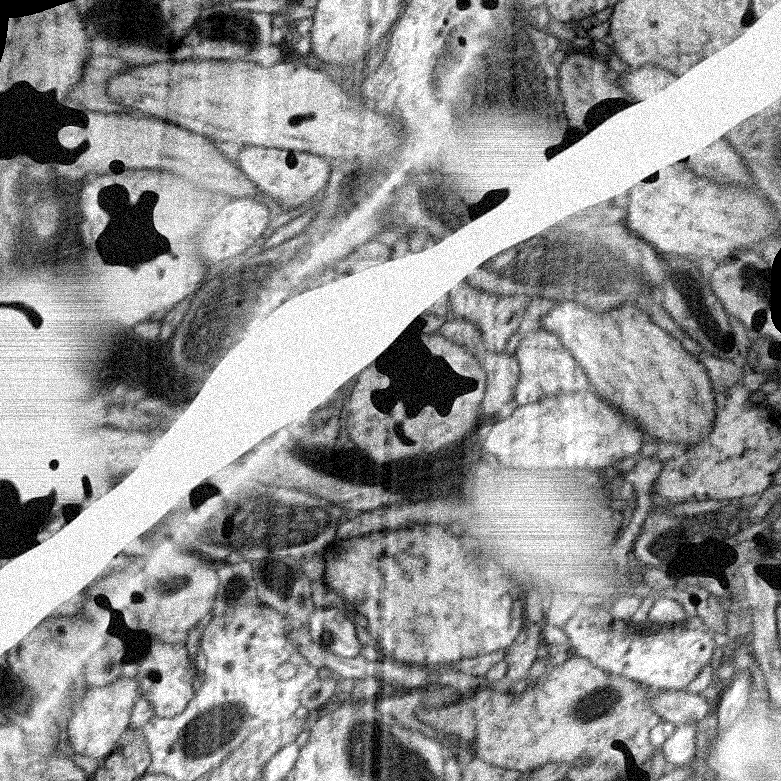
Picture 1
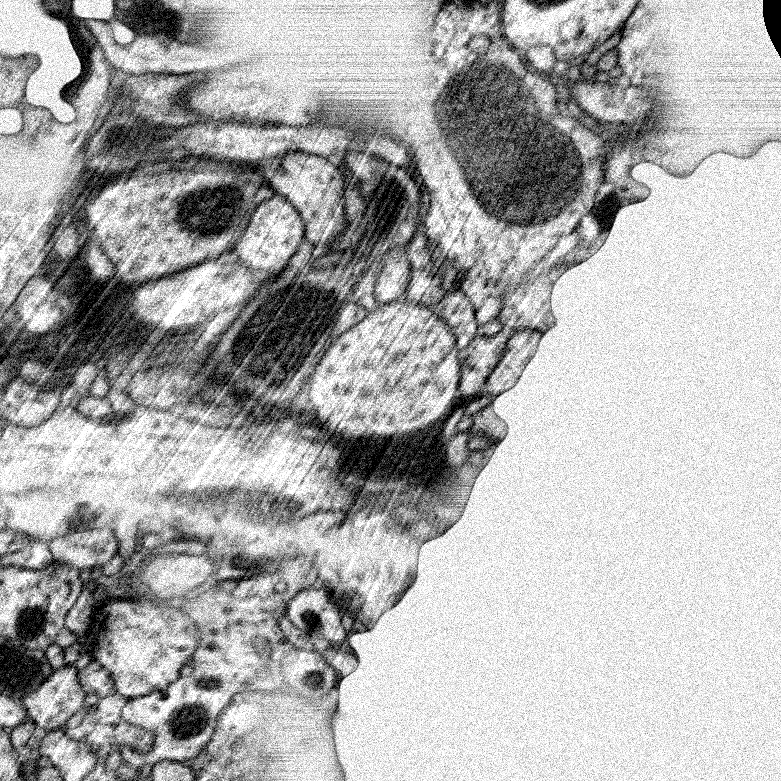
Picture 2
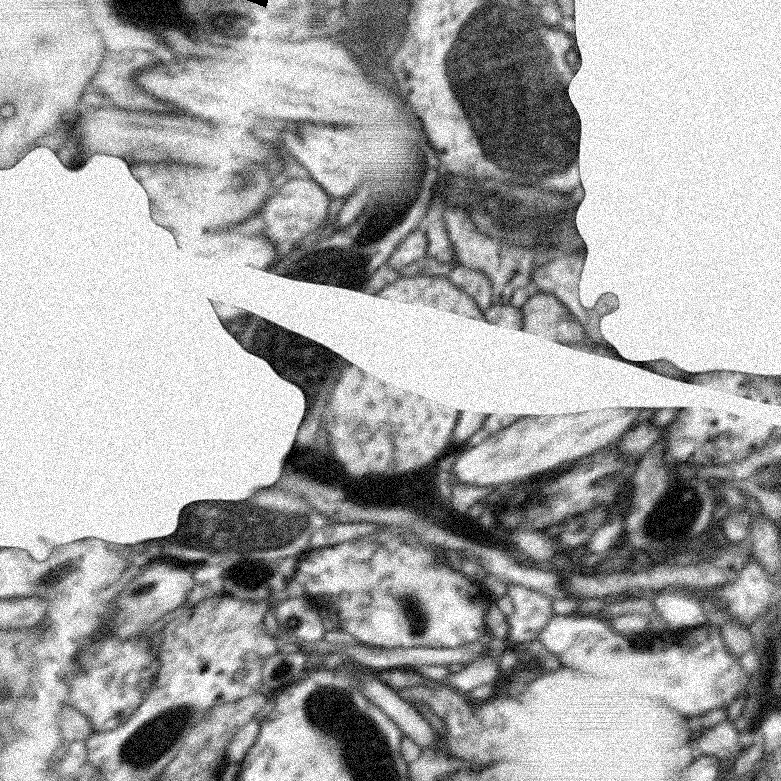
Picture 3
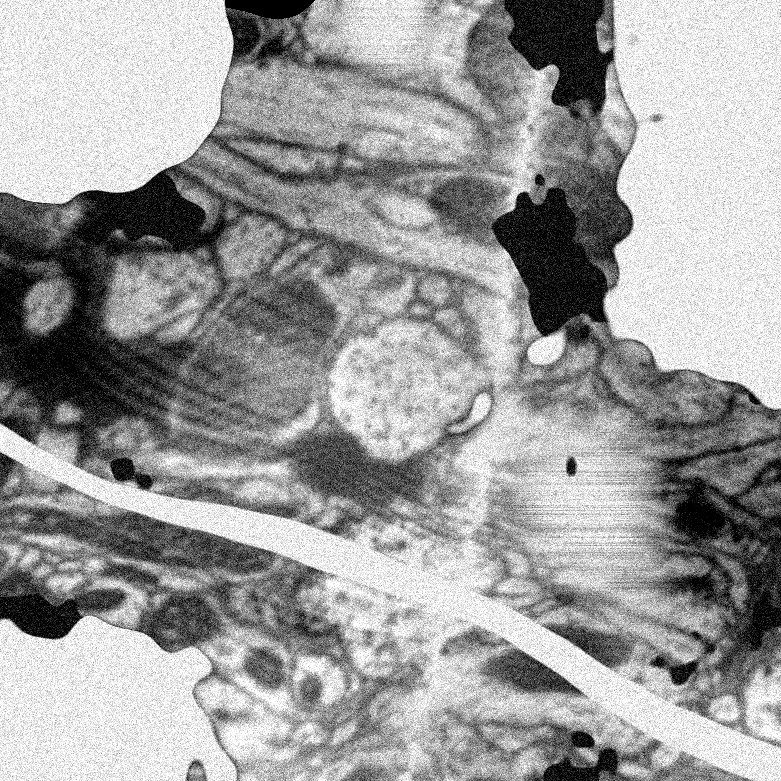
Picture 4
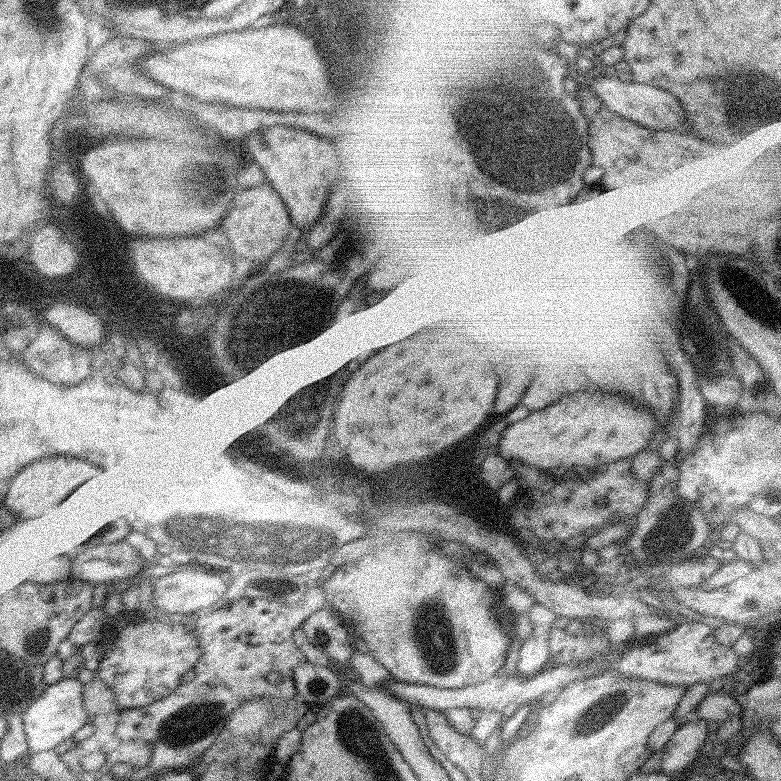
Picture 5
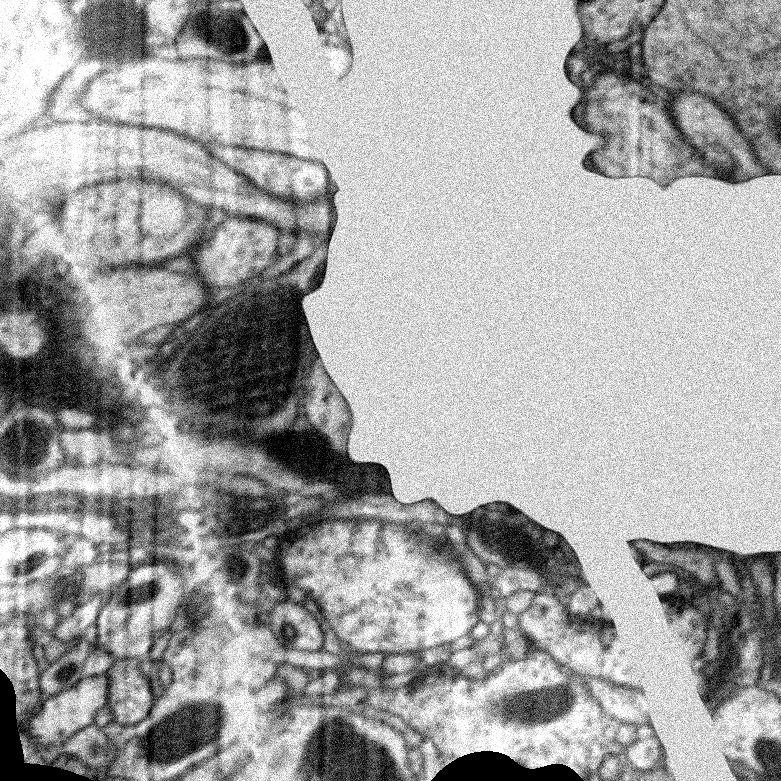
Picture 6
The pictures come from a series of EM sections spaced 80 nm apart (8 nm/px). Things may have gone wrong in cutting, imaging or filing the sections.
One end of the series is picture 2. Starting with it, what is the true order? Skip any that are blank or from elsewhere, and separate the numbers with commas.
2, 5, 3, 1, 6, 4

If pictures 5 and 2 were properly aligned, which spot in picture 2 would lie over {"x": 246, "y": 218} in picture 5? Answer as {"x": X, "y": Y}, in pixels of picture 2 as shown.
{"x": 257, "y": 233}

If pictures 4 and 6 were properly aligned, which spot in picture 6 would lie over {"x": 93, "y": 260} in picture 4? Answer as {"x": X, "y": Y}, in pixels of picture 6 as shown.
{"x": 53, "y": 295}

